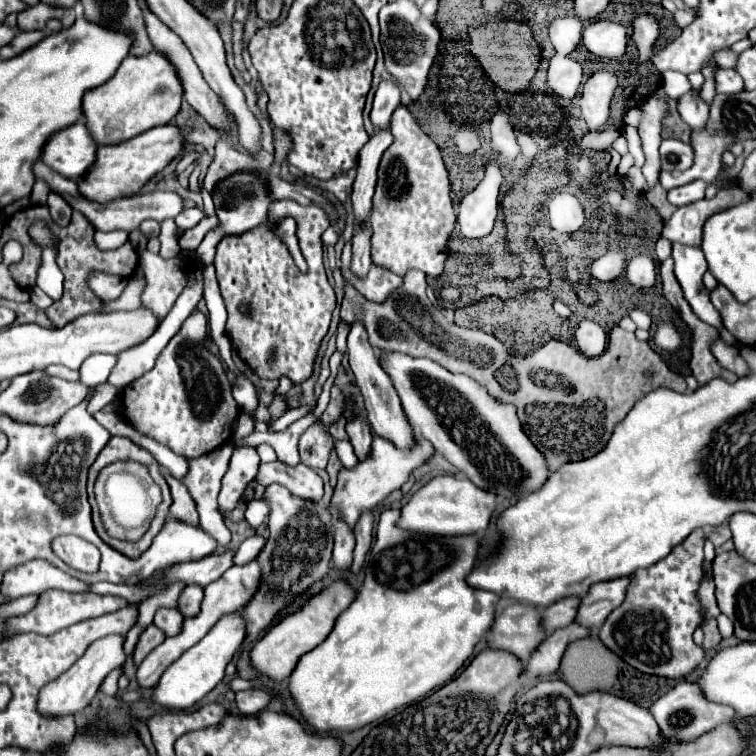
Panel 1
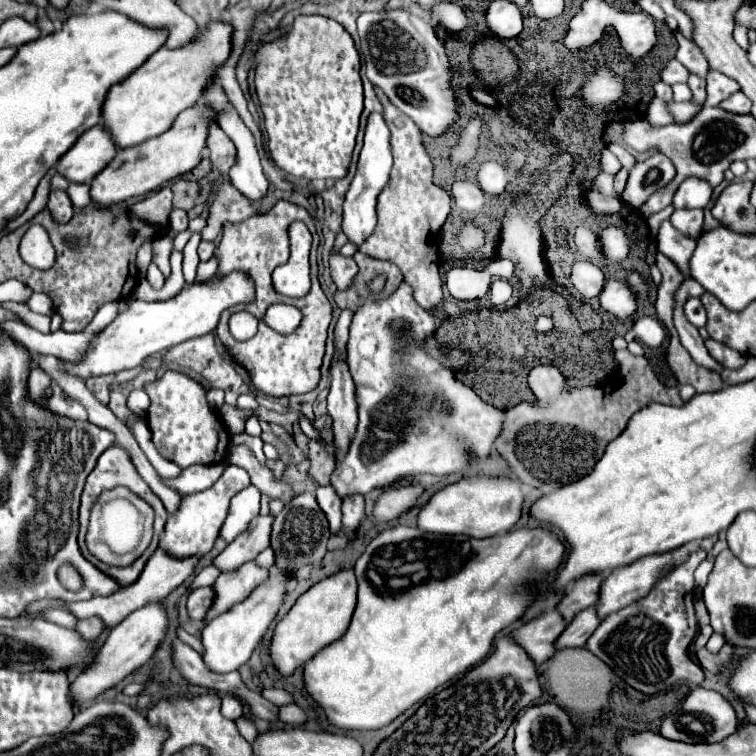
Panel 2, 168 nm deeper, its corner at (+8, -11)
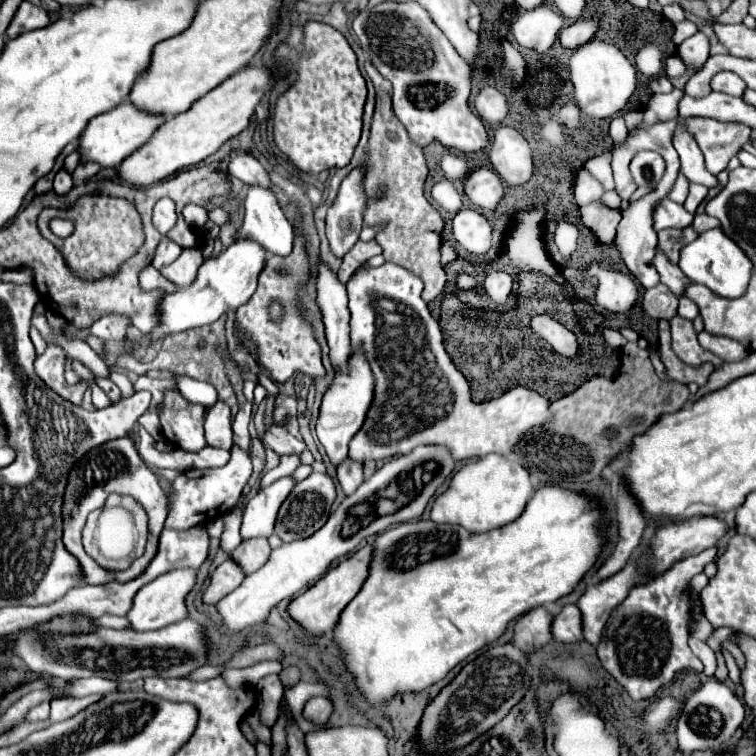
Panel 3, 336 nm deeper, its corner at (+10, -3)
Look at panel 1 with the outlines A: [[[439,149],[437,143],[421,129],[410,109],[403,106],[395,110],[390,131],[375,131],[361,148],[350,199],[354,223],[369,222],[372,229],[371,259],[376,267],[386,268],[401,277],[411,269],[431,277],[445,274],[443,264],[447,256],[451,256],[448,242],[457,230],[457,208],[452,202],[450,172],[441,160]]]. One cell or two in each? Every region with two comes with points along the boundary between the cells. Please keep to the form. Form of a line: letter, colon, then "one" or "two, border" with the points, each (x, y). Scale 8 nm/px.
A: two, border (390, 130), (392, 141), (384, 150), (377, 166), (377, 178), (373, 188), (369, 221)

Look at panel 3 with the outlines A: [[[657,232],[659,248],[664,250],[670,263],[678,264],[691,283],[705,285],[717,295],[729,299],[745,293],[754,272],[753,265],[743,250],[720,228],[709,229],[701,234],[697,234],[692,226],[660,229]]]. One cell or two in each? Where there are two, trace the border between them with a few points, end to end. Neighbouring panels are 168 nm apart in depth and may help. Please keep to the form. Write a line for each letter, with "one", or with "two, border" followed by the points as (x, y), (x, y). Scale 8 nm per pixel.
A: two, border (698, 234), (679, 252), (678, 263)

